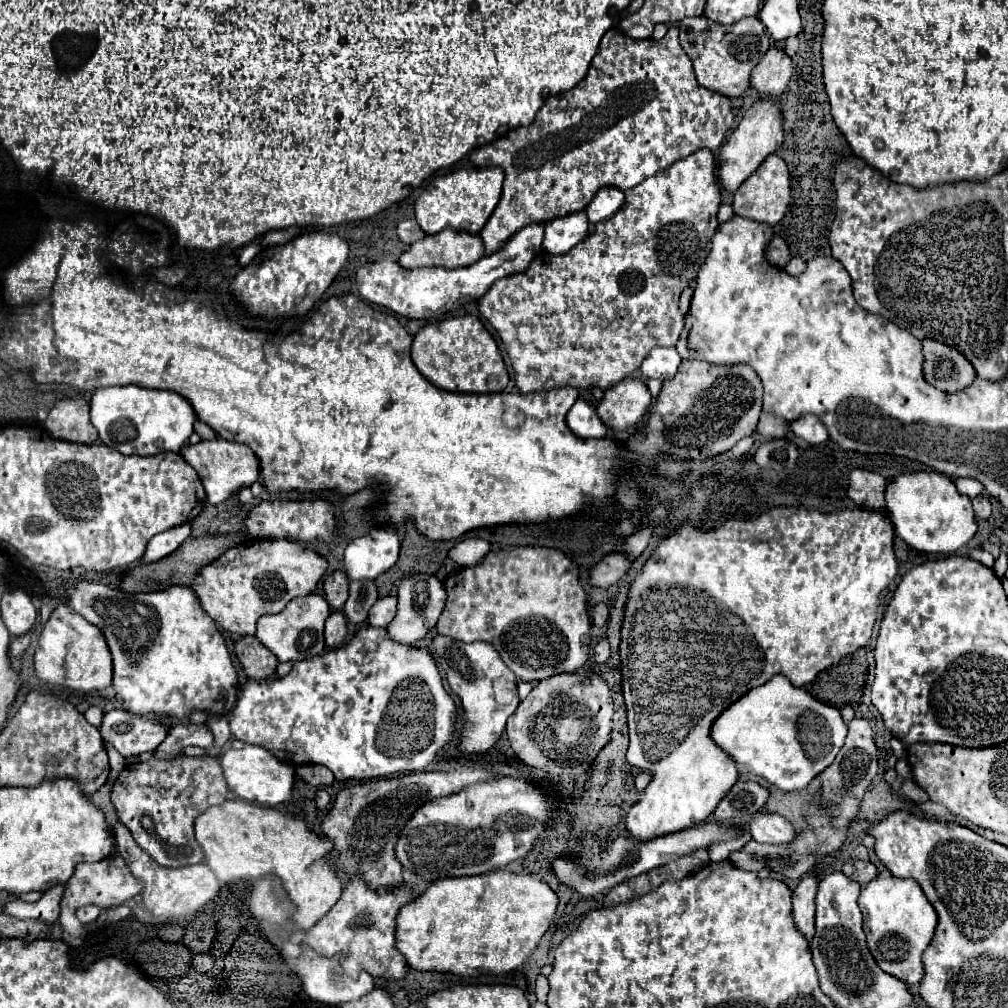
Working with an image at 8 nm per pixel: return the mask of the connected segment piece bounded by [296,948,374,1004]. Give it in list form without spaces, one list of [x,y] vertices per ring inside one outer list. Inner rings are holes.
[[[302,948],[302,958],[296,962],[302,974],[304,988],[310,998],[324,1004],[344,1004],[350,1000],[360,1000],[374,990],[374,978],[360,972],[358,980],[342,974],[338,962],[322,958],[310,948]]]

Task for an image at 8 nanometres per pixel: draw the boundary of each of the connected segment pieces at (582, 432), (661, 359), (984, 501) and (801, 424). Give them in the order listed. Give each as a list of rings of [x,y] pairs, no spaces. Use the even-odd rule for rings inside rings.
[[[578,400],[570,408],[566,420],[568,420],[570,430],[574,434],[578,434],[580,438],[604,438],[606,432],[608,432],[604,422],[598,418],[596,410],[584,400]]]
[[[674,346],[670,348],[652,348],[648,358],[642,362],[642,374],[646,378],[658,378],[658,380],[668,380],[676,374],[680,366],[680,354]]]
[[[976,496],[976,498],[972,498],[972,506],[974,506],[974,512],[976,512],[976,518],[988,518],[990,512],[992,512],[990,500],[988,500],[986,496]]]
[[[804,416],[804,418],[798,418],[796,422],[792,422],[792,432],[806,440],[808,444],[820,444],[820,442],[826,442],[828,440],[828,432],[826,432],[826,426],[816,418],[816,416]]]

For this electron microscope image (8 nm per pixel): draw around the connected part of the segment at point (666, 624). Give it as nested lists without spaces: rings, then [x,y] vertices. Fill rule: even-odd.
[[[754,496],[754,500],[750,500],[750,502],[746,504],[746,514],[740,514],[740,502],[736,504],[736,500],[734,500],[734,502],[728,502],[728,500],[726,500],[726,504],[724,504],[724,500],[722,500],[722,506],[718,508],[716,514],[710,516],[710,520],[706,520],[706,522],[692,522],[692,520],[688,520],[688,522],[678,524],[672,534],[668,534],[664,540],[658,542],[658,546],[654,548],[654,552],[650,554],[650,558],[646,560],[646,564],[642,566],[642,570],[640,570],[640,572],[636,574],[636,578],[630,582],[628,600],[626,600],[624,618],[622,618],[622,632],[620,632],[620,674],[622,674],[622,694],[624,694],[626,714],[628,714],[628,736],[630,736],[630,746],[628,746],[628,752],[626,752],[626,760],[628,760],[630,766],[640,768],[640,770],[652,774],[652,782],[650,782],[650,784],[646,786],[646,790],[642,792],[642,800],[630,810],[630,814],[628,814],[628,818],[626,818],[626,826],[628,826],[630,836],[634,836],[634,838],[638,838],[638,840],[650,840],[650,838],[656,838],[656,836],[664,836],[664,834],[672,834],[672,832],[684,830],[684,828],[688,828],[688,826],[692,826],[692,824],[704,822],[704,820],[714,812],[714,808],[716,808],[718,802],[724,798],[724,794],[730,790],[730,786],[736,784],[736,780],[738,780],[738,770],[736,770],[734,760],[732,760],[724,750],[720,750],[720,746],[716,746],[716,744],[712,742],[712,738],[710,738],[712,722],[714,722],[732,702],[736,702],[738,698],[742,698],[748,690],[766,684],[774,674],[782,674],[782,676],[786,676],[786,678],[792,682],[792,686],[802,688],[802,686],[806,686],[808,682],[812,682],[812,680],[818,676],[818,672],[830,668],[832,664],[838,664],[846,654],[852,654],[852,652],[856,652],[858,648],[866,646],[868,640],[870,640],[870,636],[872,636],[876,616],[878,616],[878,598],[880,598],[882,590],[888,588],[888,584],[890,584],[890,582],[896,578],[896,574],[898,574],[898,562],[896,562],[894,550],[892,550],[894,526],[892,526],[892,522],[890,522],[890,518],[886,516],[886,512],[872,512],[872,510],[856,508],[856,510],[840,510],[840,512],[834,512],[834,514],[824,514],[824,512],[818,512],[818,510],[808,510],[808,508],[804,508],[804,506],[762,506],[762,504],[774,504],[774,502],[768,502],[768,498],[764,498],[764,496],[760,496],[760,498]]]

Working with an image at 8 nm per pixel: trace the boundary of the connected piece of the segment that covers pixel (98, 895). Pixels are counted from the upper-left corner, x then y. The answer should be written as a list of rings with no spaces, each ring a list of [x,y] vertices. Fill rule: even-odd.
[[[120,854],[98,862],[92,862],[92,864],[82,862],[80,866],[76,866],[74,876],[64,884],[64,896],[60,900],[60,920],[58,920],[60,928],[64,930],[62,940],[70,948],[76,948],[84,942],[84,926],[76,918],[76,910],[80,906],[94,904],[94,906],[100,906],[100,908],[114,908],[114,906],[120,906],[122,902],[138,896],[142,888],[144,888],[144,882],[140,882],[140,878],[130,874],[130,870],[128,870],[126,862],[120,858]]]

